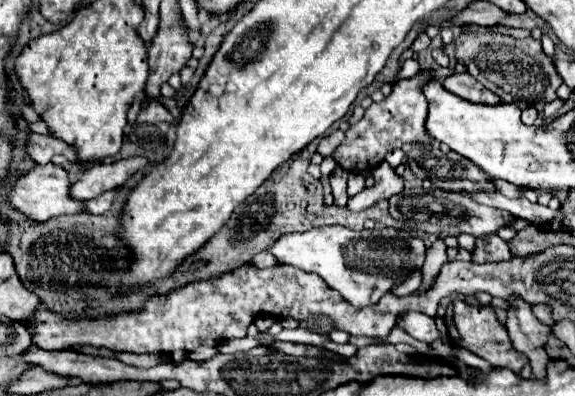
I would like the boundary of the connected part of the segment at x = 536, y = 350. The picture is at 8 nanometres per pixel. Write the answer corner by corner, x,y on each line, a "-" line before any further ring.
511,296
507,304
509,308
507,308
505,328
509,332
513,348
529,358
535,378
545,378
545,364
549,362
549,356
543,350
543,344
547,342
551,328
541,324
531,310
533,306
519,300
517,296

